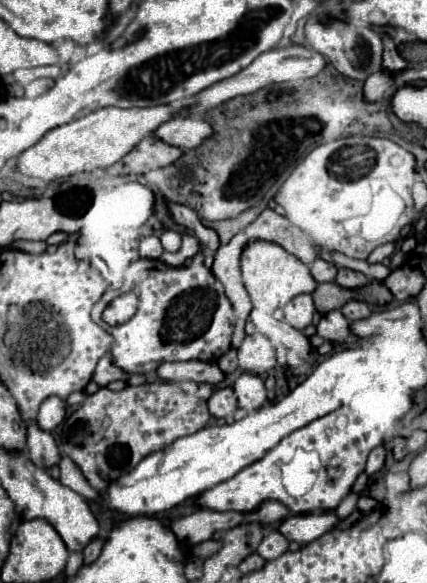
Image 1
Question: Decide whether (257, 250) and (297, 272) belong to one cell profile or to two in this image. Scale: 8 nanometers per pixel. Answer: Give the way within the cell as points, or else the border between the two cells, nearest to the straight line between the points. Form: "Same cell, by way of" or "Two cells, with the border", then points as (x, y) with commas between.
Same cell, by way of (281, 254)

